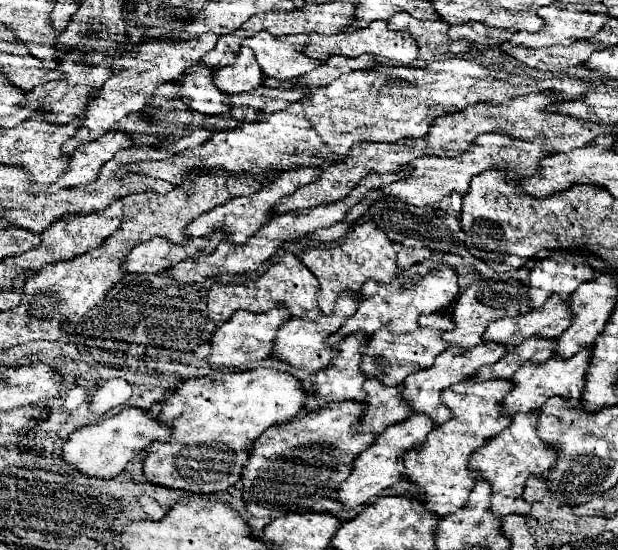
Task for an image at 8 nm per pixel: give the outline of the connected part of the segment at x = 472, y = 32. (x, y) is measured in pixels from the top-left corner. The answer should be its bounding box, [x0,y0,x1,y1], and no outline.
[447,22,516,44]

